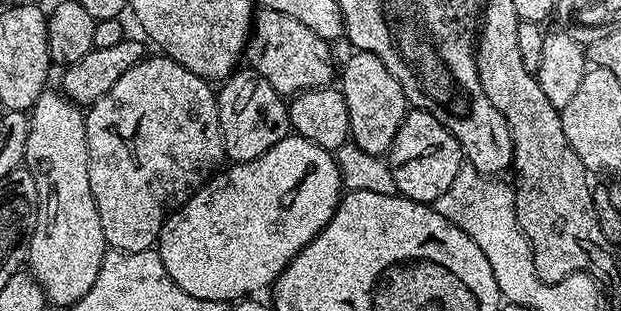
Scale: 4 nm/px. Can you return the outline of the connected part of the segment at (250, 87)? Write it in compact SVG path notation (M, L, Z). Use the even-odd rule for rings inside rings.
M238 69L220 84L216 92L219 125L230 164L255 161L291 133L288 102L258 71Z

